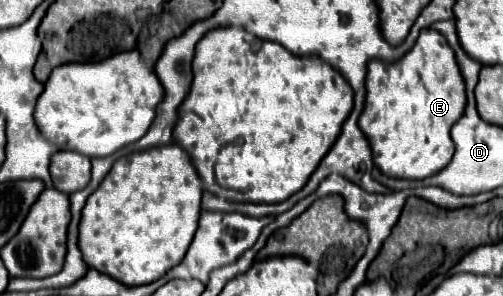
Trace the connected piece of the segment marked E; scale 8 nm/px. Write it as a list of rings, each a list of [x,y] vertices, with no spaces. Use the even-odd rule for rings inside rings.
[[[431,28],[421,30],[415,46],[397,62],[389,64],[381,60],[371,60],[365,86],[367,86],[367,98],[365,98],[365,110],[359,116],[359,130],[371,144],[373,164],[385,176],[401,180],[423,180],[427,176],[437,174],[441,168],[449,164],[453,156],[453,142],[449,130],[463,114],[465,84],[457,68],[453,50],[439,32]]]

